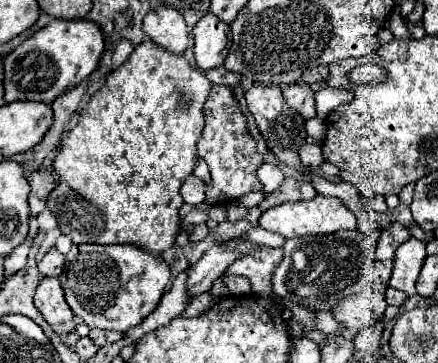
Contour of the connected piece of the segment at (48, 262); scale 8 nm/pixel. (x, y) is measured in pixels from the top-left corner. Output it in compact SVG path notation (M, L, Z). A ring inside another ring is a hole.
M52 248L38 264L38 270L44 274L44 276L60 276L62 270L64 270L64 256Z

